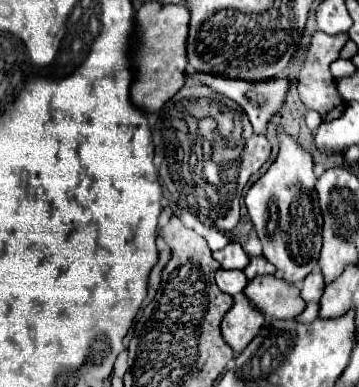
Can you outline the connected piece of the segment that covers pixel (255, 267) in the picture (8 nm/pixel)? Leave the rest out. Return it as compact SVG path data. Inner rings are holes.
M253 256L249 266L243 270L245 276L259 276L259 274L275 274L275 266L271 266L263 256Z

